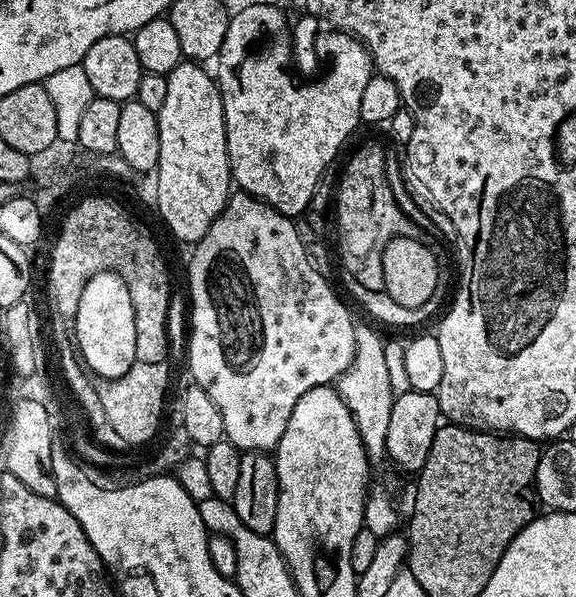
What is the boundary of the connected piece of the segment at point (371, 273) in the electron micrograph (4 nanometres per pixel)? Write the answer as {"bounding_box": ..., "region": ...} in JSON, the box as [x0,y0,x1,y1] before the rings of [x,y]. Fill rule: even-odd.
{"bounding_box":[335,144,432,290],"region":[[[363,144],[348,158],[335,196],[335,216],[339,219],[339,256],[343,259],[344,273],[368,290],[383,290],[380,257],[390,240],[404,236],[425,245],[432,243],[430,234],[417,221],[410,220],[395,201],[395,192],[387,181],[387,156],[379,144]]]}

